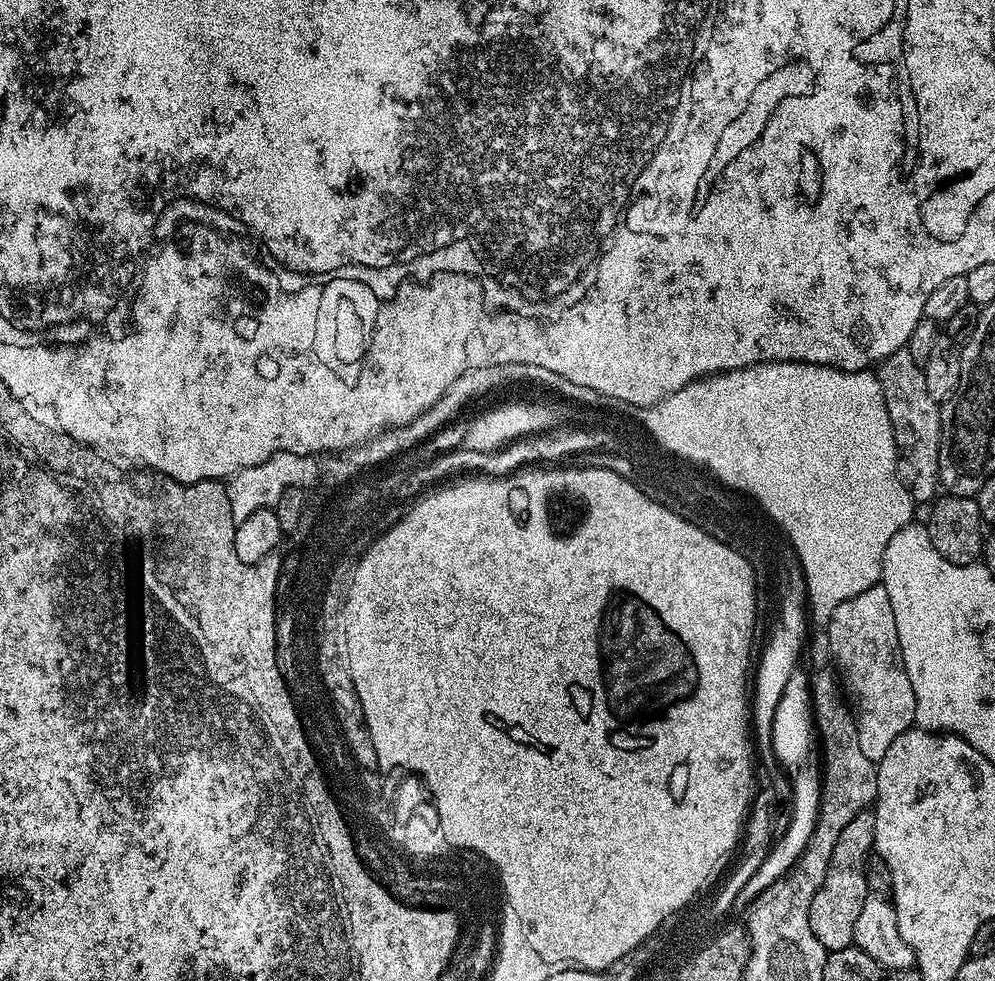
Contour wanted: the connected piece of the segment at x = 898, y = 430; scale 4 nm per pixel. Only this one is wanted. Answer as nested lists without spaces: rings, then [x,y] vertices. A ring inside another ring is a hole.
[[[902,347],[881,360],[878,375],[888,403],[890,426],[894,430],[896,469],[913,501],[917,505],[929,503],[940,488],[938,458],[942,435],[941,405],[934,398],[930,398],[930,390],[926,390],[923,367],[908,353],[907,347]]]

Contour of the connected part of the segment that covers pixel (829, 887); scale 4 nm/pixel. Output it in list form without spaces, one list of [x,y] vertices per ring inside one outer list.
[[[872,810],[860,812],[858,818],[853,818],[842,834],[838,834],[834,854],[830,854],[830,866],[826,866],[826,878],[822,878],[822,886],[818,886],[810,902],[810,930],[814,930],[814,938],[822,942],[825,953],[853,947],[854,926],[870,894],[867,890],[867,868],[875,843],[876,814]]]

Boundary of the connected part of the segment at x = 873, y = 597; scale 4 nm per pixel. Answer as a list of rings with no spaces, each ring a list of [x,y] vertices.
[[[883,583],[870,586],[870,590],[862,590],[862,594],[854,594],[854,598],[846,598],[846,602],[842,602],[842,606],[838,606],[829,618],[829,636],[831,659],[856,718],[858,742],[866,758],[879,762],[886,750],[890,750],[894,738],[913,727],[916,718],[914,686],[910,686],[910,678],[906,674],[902,650],[898,646],[894,609],[890,607],[890,594],[886,594]]]

